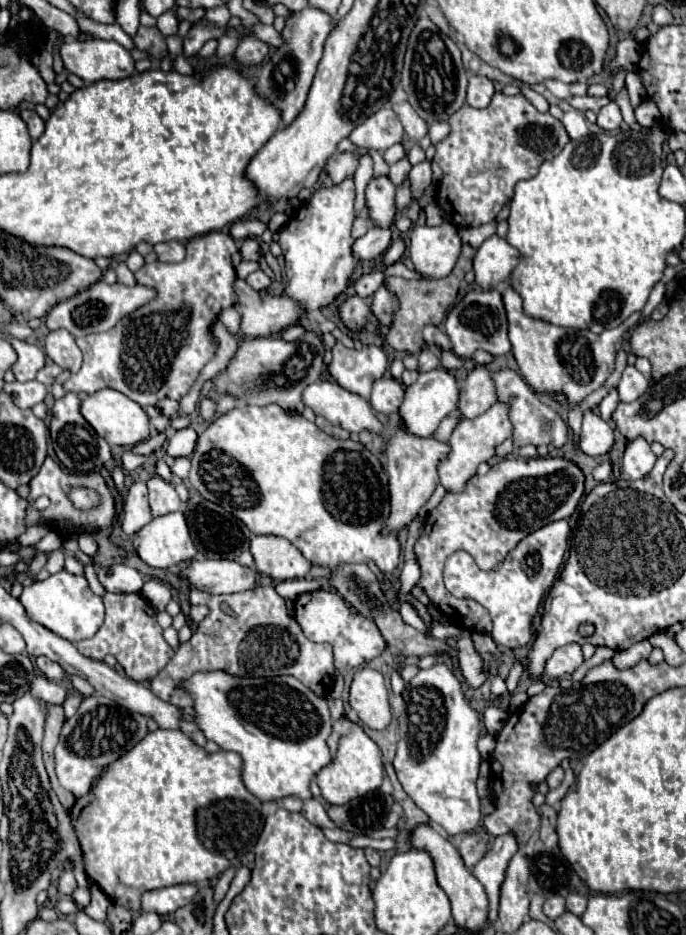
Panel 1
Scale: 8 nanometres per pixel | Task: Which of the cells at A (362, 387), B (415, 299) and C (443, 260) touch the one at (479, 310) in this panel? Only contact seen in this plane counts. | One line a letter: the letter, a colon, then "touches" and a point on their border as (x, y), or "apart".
A: apart
B: touches (447, 312)
C: apart

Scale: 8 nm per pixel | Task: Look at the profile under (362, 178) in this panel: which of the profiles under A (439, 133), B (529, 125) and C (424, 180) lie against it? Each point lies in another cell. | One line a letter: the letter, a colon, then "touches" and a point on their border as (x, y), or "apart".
A: apart
B: apart
C: apart

